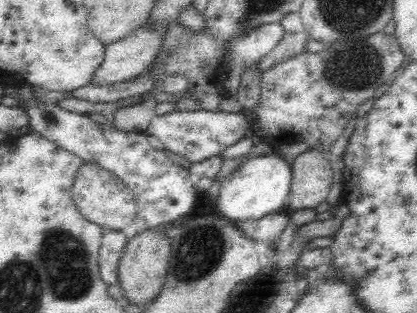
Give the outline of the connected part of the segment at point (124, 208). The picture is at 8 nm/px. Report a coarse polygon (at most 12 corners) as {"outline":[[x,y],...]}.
{"outline":[[84,163],[72,201],[105,231],[133,223],[136,200],[121,179]]}

